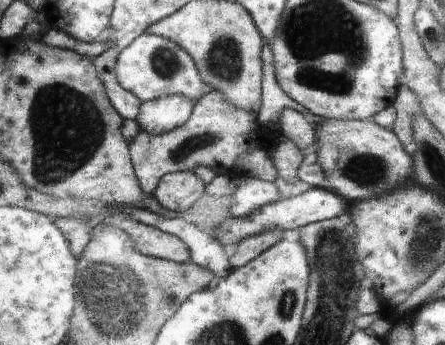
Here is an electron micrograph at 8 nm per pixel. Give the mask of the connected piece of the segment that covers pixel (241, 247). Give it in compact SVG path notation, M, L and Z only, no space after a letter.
M279 228L266 229L253 237L240 239L236 244L235 253L229 258L230 266L241 267L254 260L259 254L279 243L283 239L282 233L283 230Z

